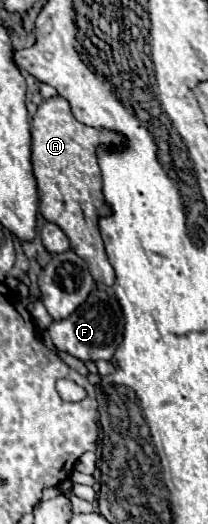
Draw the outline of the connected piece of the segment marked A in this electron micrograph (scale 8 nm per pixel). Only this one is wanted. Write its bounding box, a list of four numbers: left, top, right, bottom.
[32,97,126,285]

